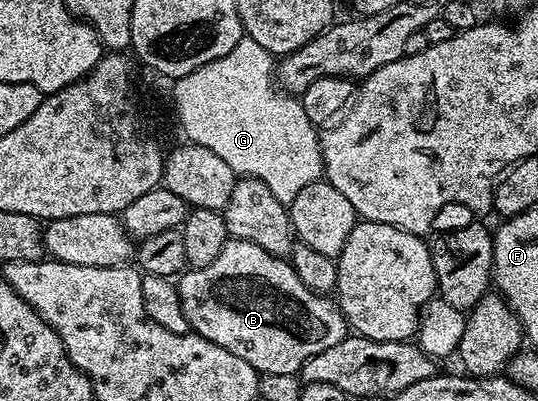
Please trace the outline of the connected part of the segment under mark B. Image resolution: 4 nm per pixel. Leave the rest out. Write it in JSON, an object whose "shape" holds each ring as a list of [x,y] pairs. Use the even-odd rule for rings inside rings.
{"shape":[[[227,240],[225,247],[221,247],[221,255],[217,255],[213,263],[200,269],[188,268],[177,284],[190,332],[209,339],[209,343],[217,343],[217,347],[225,347],[225,351],[233,351],[233,355],[245,359],[245,363],[252,365],[260,375],[298,374],[309,358],[341,343],[349,333],[338,300],[309,291],[309,287],[297,279],[297,271],[293,271],[290,260],[274,257],[257,247],[257,243]]]}

